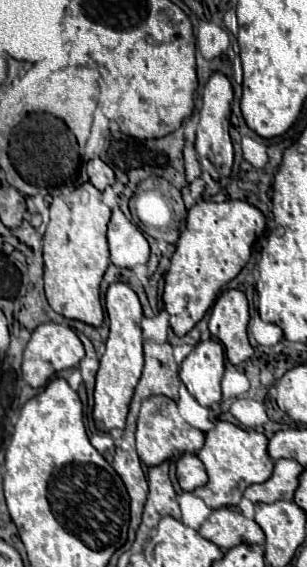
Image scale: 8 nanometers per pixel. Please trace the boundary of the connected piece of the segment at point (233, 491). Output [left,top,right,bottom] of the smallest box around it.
[193,421,273,509]

